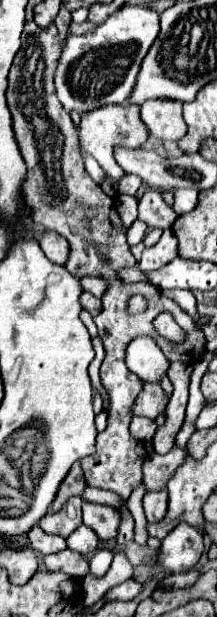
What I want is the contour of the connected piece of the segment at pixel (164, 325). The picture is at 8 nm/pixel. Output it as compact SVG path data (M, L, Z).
M161 314L157 320L155 320L155 328L157 328L157 332L161 334L161 336L165 336L167 340L177 340L177 342L181 342L183 338L185 338L185 332L175 324L175 320L169 316L169 314Z

